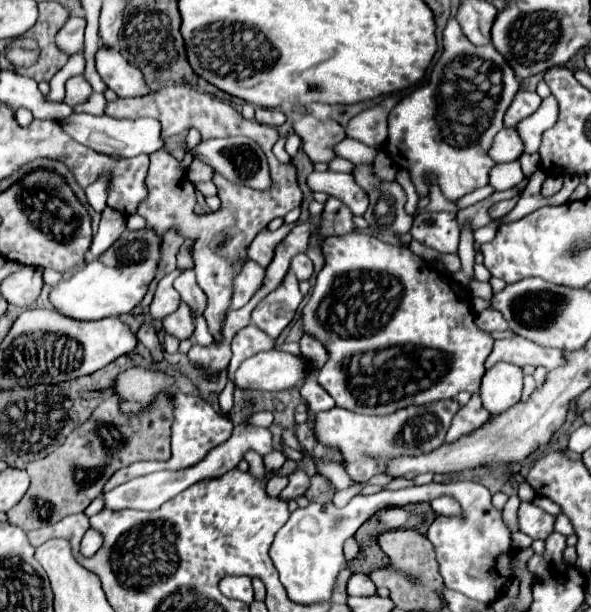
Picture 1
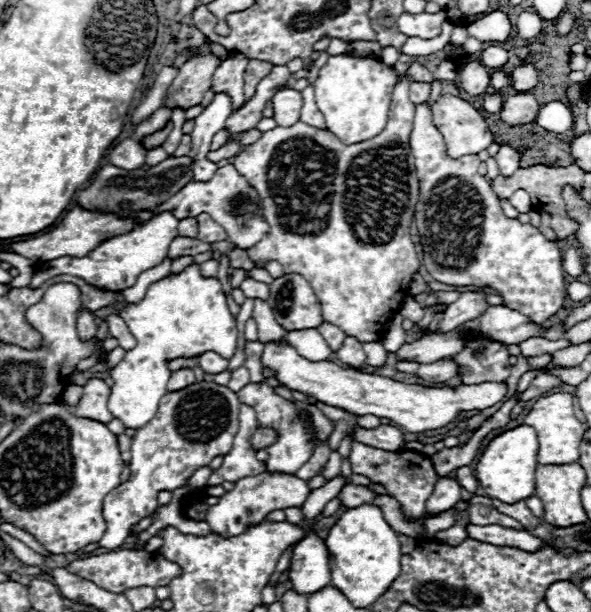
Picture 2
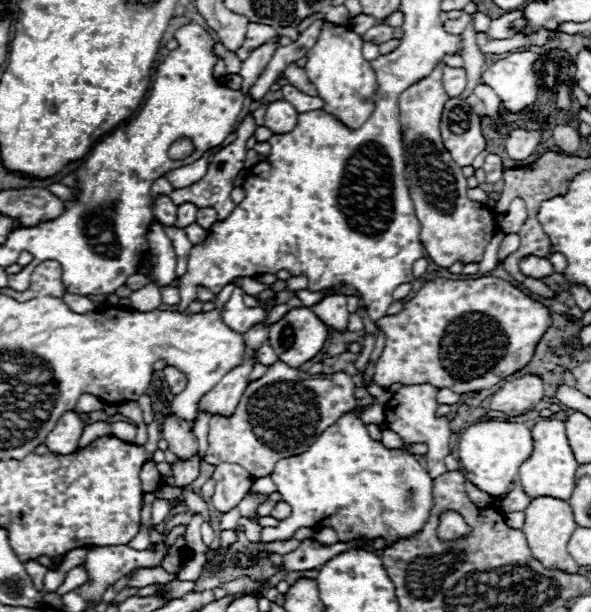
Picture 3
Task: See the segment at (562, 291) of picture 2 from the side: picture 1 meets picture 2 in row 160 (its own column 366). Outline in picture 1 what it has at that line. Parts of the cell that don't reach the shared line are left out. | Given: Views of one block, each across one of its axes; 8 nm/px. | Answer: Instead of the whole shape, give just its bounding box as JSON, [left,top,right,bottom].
[314,400,460,482]

